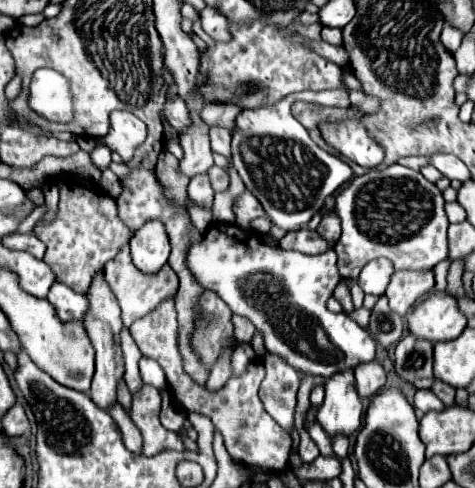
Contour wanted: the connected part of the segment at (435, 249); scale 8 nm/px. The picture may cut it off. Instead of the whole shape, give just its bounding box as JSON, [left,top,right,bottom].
[334,165,448,279]

